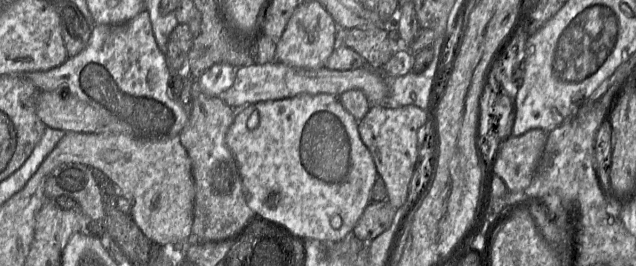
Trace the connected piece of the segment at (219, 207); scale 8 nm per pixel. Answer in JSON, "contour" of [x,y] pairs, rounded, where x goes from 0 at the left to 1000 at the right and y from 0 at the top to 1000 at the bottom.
{"contour":[[[302,308],[302,395],[297,451],[281,504],[283,534],[300,602],[307,699],[302,880],[296,917],[368,902],[382,883],[382,861],[403,816],[387,756],[373,609],[358,556],[354,515],[363,477],[369,410],[344,365],[324,357],[313,308]]]}

